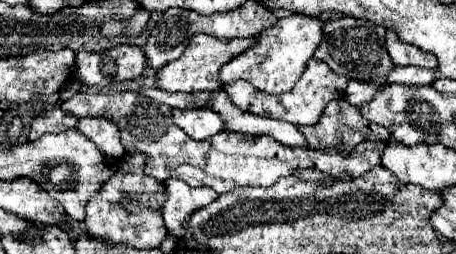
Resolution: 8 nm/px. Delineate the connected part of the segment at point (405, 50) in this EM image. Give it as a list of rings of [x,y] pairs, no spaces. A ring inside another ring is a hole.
[[[386,31],[386,49],[388,49],[394,65],[416,65],[416,67],[424,67],[424,69],[438,67],[438,59],[434,59],[434,55],[400,41],[396,31]]]

